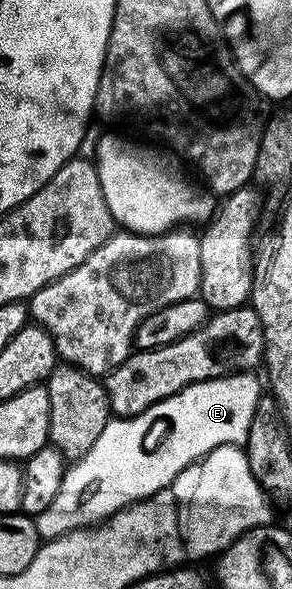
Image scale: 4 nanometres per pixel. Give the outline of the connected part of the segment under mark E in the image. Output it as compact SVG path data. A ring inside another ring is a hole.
M242 372L208 378L206 382L196 382L183 388L178 394L147 408L134 418L114 417L110 420L103 432L99 432L99 440L91 444L91 452L76 459L66 469L59 496L55 496L51 508L36 515L37 530L42 539L92 528L126 506L142 502L144 498L167 488L167 484L171 484L183 468L215 448L245 443L251 428L251 416L255 416L255 404L259 404L263 397L263 382L257 376L253 372ZM160 418L169 421L169 431L162 436L158 446L148 450L145 437Z

